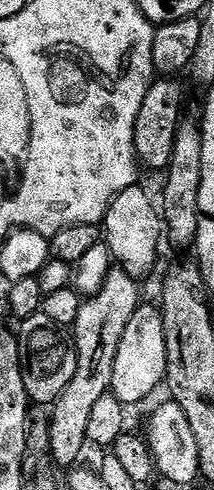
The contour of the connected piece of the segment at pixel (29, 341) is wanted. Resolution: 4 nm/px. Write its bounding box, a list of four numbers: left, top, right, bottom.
[16,312,78,406]

